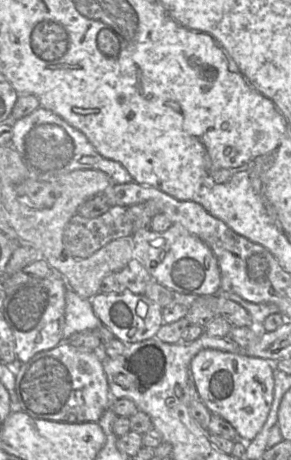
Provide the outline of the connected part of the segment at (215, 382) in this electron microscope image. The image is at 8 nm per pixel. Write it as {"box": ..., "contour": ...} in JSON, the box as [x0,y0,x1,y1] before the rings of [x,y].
{"box":[190,349,274,440],"contour":[[[204,349],[192,359],[190,375],[207,409],[229,422],[241,438],[254,440],[264,426],[273,402],[274,376],[268,361]]]}

